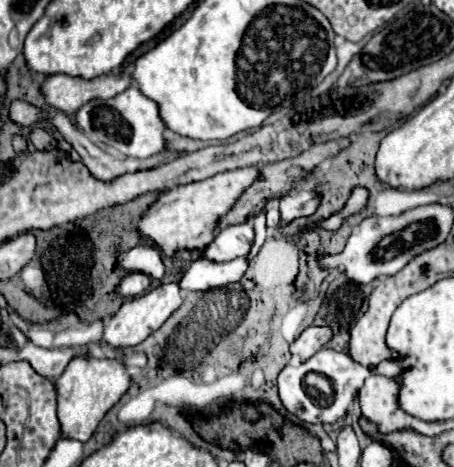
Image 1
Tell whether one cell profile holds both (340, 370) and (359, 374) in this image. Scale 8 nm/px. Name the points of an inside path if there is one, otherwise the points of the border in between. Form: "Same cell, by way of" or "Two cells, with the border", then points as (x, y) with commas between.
Same cell, by way of (349, 373)

